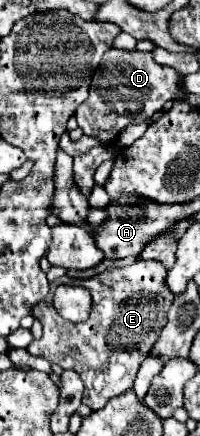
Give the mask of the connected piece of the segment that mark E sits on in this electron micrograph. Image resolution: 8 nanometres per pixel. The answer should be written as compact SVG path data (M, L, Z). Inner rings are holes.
M137 260L125 268L111 268L87 280L75 280L69 276L50 283L49 296L33 306L31 316L43 324L43 338L33 340L27 346L29 354L41 356L51 364L59 364L63 370L77 370L85 382L83 404L91 410L103 408L109 398L123 394L133 388L135 374L143 360L149 356L153 342L159 338L167 310L173 302L173 292L165 286L167 270L157 260ZM59 284L85 286L93 296L93 308L87 322L65 326L65 320L53 308L53 292Z

